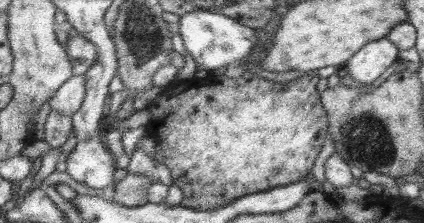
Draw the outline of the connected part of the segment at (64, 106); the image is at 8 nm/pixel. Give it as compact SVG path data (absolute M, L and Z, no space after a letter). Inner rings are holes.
M84 74L73 75L58 88L56 95L49 99L50 107L56 113L71 116L80 109L84 97L86 97L85 93L86 76Z

